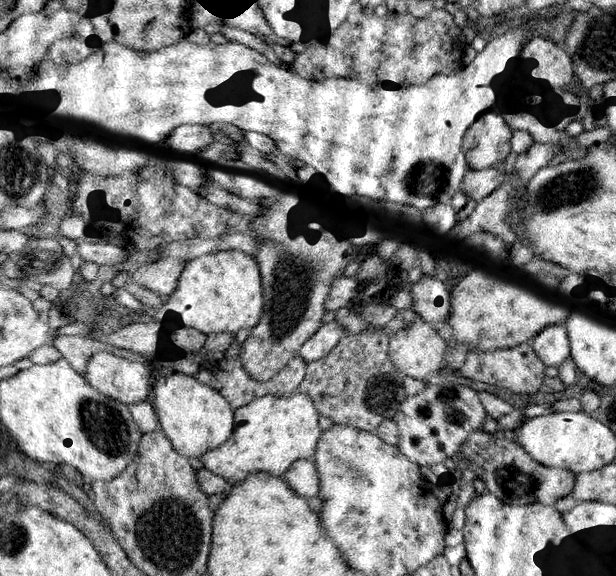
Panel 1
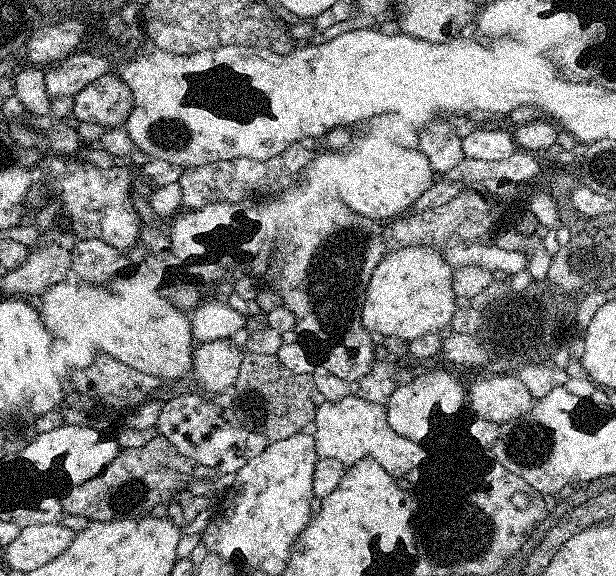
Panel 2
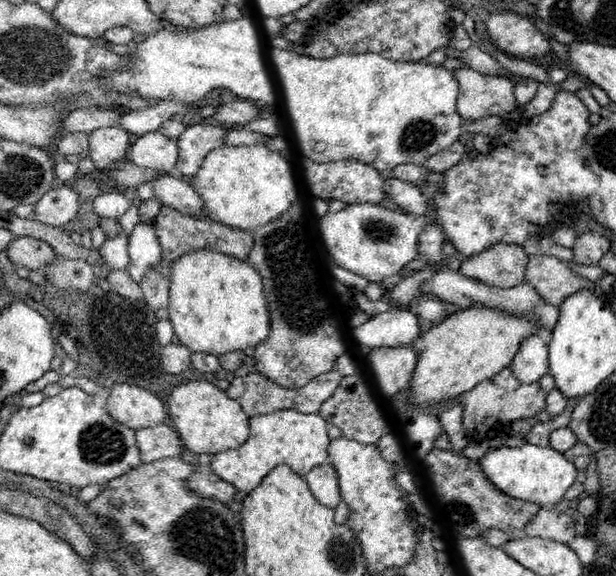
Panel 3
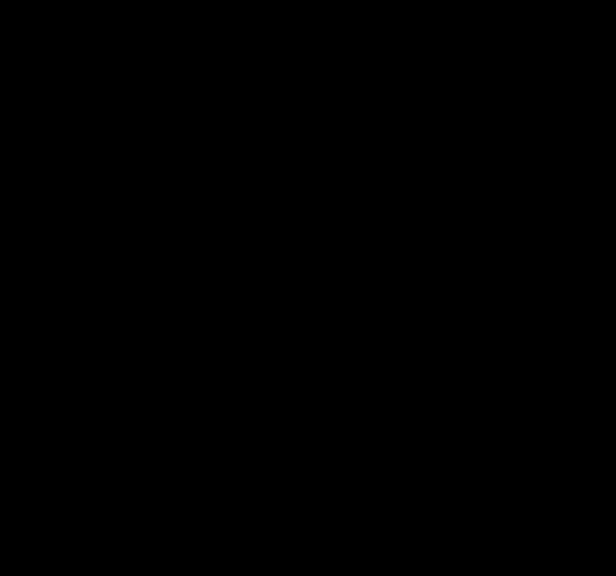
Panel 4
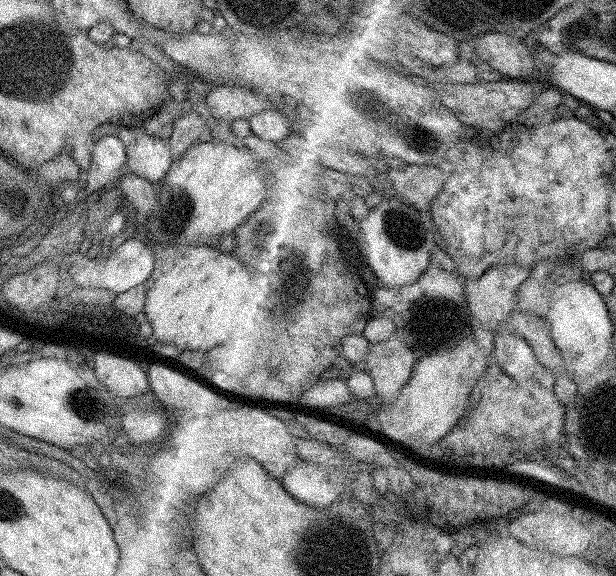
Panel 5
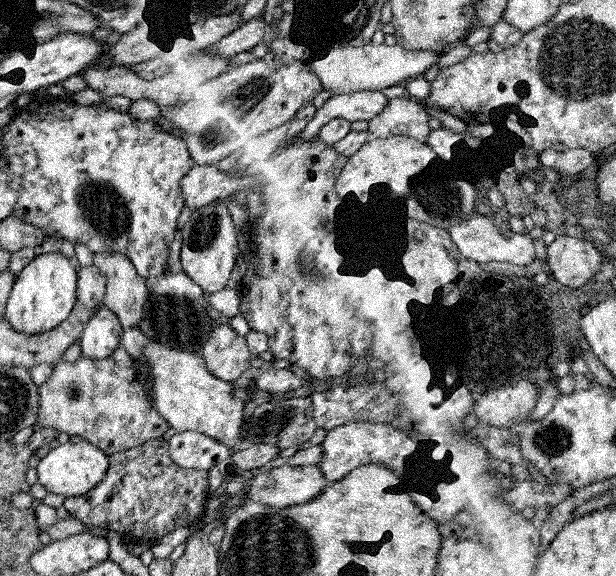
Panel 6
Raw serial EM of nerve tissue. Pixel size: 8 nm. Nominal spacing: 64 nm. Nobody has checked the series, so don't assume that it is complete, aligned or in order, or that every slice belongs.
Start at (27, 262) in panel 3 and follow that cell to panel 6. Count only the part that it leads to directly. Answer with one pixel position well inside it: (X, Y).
(572, 260)

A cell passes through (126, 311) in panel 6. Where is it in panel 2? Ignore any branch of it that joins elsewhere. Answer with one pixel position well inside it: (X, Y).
(94, 261)

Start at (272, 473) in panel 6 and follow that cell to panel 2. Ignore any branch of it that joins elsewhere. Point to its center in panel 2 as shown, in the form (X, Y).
(330, 472)

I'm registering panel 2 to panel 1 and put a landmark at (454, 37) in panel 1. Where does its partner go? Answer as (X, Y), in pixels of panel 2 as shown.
(144, 8)

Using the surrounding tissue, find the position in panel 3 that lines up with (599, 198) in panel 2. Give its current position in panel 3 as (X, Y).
(40, 206)

